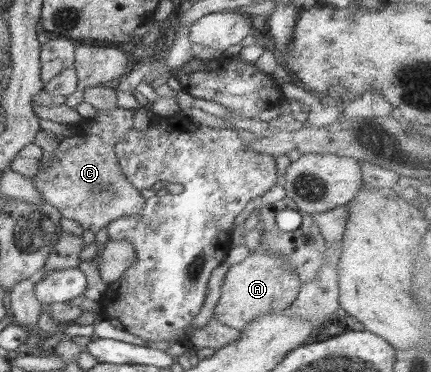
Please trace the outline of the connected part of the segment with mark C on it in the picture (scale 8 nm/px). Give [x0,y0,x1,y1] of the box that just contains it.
[29,107,146,233]

